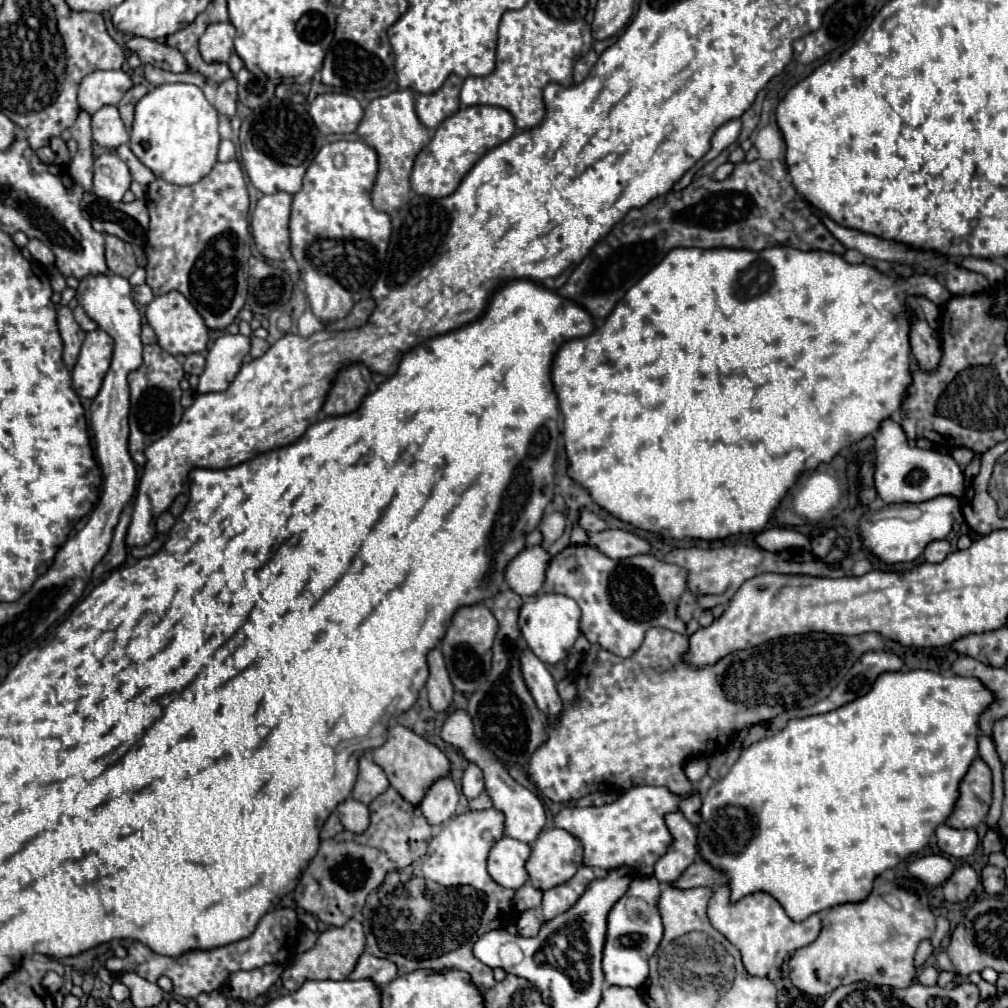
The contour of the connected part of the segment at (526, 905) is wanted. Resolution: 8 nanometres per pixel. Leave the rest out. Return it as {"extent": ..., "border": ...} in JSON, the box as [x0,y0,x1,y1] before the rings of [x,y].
{"extent":[515,883,543,913],"border":[[[525,883],[521,889],[515,891],[515,907],[517,907],[519,913],[529,911],[529,909],[539,909],[541,897],[543,897],[543,891],[539,891],[531,883]]]}

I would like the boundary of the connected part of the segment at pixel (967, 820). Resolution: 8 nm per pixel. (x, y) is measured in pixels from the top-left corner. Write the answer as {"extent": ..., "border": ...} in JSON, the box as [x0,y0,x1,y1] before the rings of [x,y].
{"extent":[947,759,991,829],"border":[[[975,759],[959,787],[961,795],[947,825],[953,829],[975,829],[991,805],[991,769],[983,759]]]}

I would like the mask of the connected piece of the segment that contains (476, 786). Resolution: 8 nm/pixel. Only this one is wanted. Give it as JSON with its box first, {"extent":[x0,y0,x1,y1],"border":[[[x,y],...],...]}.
{"extent":[463,763,485,799],"border":[[[471,763],[465,773],[463,773],[463,793],[467,799],[475,799],[485,791],[485,781],[483,781],[483,771]]]}

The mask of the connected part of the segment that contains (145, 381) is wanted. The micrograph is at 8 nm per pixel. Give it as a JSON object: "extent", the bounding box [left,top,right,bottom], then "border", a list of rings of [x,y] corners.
{"extent":[129,345,183,465],"border":[[[147,345],[145,347],[145,353],[143,353],[143,363],[137,371],[129,373],[129,389],[131,389],[131,411],[129,411],[129,455],[133,455],[131,459],[137,463],[137,465],[145,465],[145,447],[149,447],[153,441],[161,439],[163,435],[167,435],[167,431],[179,423],[181,419],[181,413],[183,413],[183,407],[179,403],[181,399],[181,387],[179,387],[179,381],[183,379],[183,367],[179,365],[179,361],[169,355],[167,351],[163,351],[159,345]]]}

